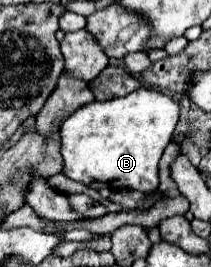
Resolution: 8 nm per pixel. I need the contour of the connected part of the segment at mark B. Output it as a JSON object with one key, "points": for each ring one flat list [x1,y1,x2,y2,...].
{"points":[[140,87,134,93,110,101,94,101,70,115,62,129,64,175,92,189,134,189,152,193,158,189,158,161,172,139,180,117,178,103,156,89]]}

